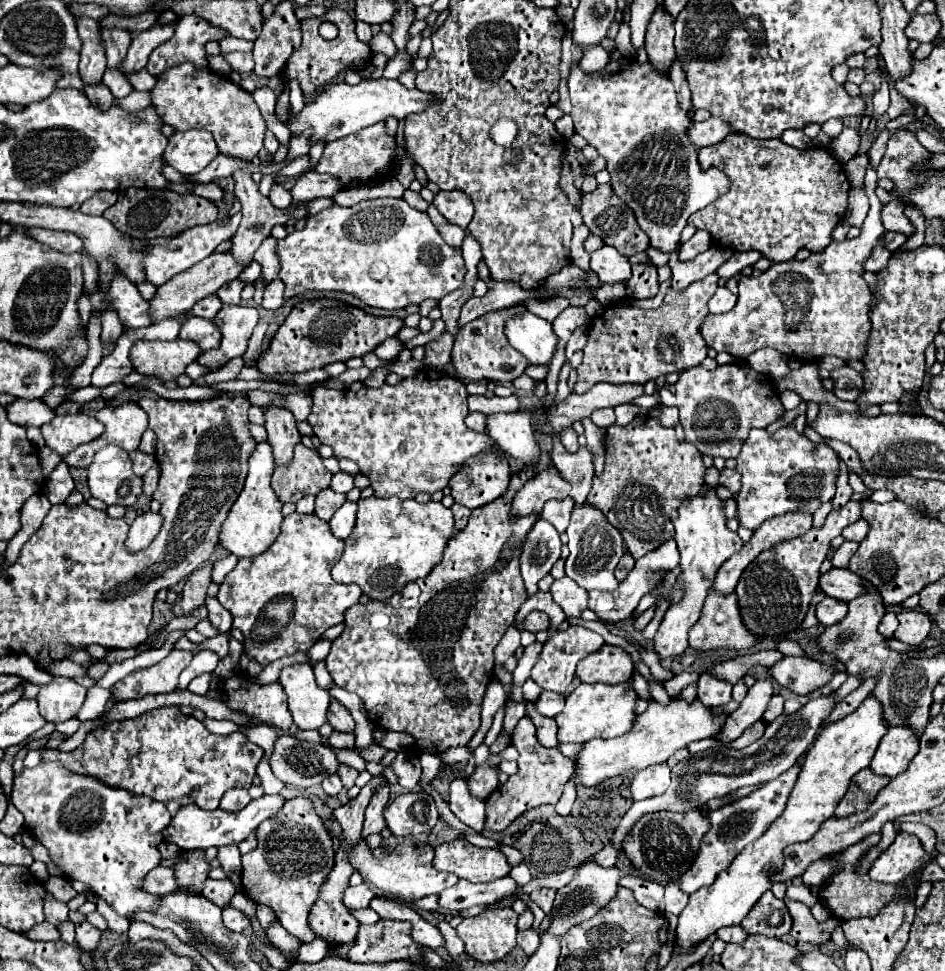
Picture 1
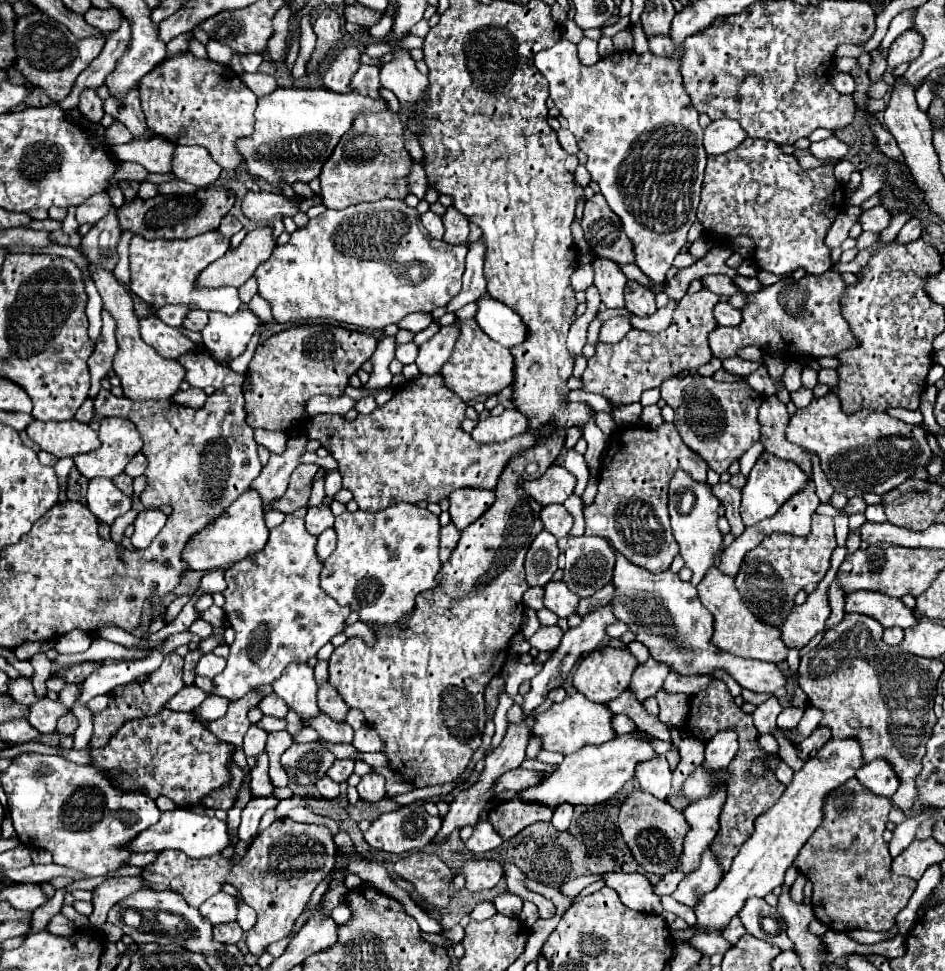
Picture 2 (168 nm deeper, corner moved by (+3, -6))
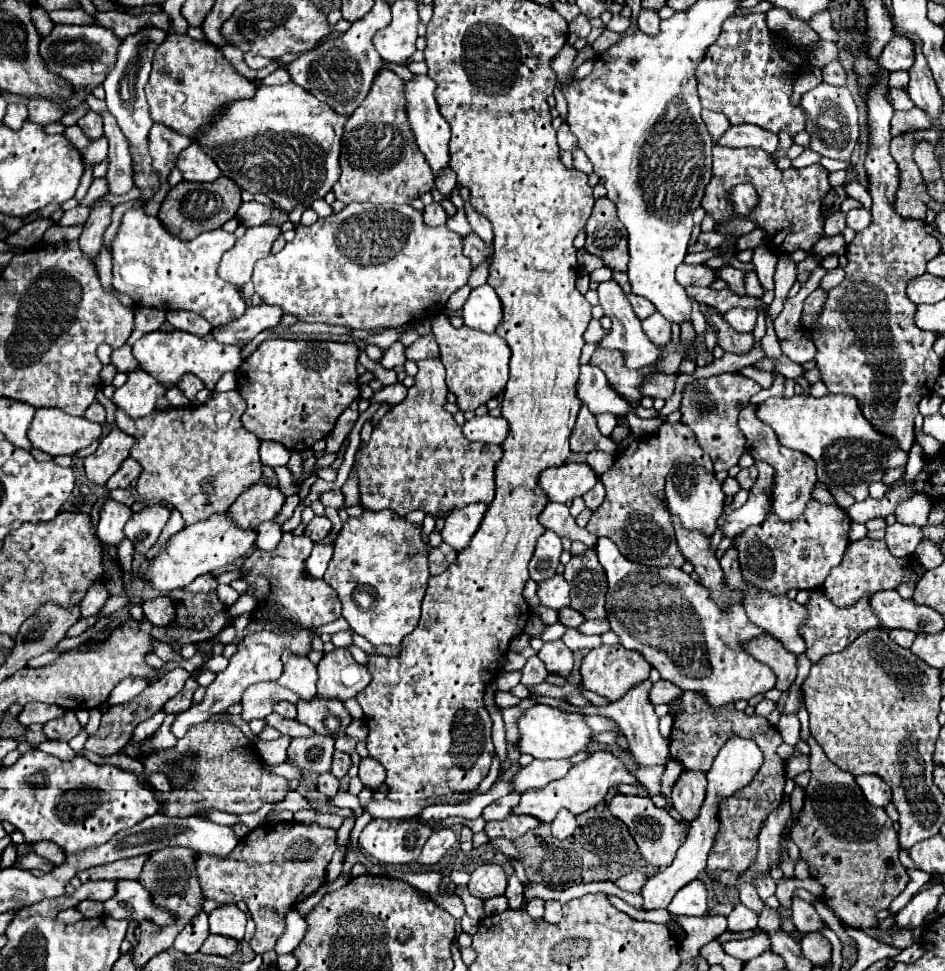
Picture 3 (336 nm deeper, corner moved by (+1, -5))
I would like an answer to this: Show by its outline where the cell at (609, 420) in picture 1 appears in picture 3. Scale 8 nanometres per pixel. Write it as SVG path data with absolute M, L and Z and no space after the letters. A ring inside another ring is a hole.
M602 413L600 417L596 417L598 419L598 429L600 429L600 433L602 435L610 435L612 433L612 429L616 427L616 417L612 417L612 413Z

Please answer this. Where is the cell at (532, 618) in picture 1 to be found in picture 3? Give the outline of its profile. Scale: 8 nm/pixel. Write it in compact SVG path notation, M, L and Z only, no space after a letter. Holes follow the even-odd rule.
M560 639L544 643L544 647L542 647L542 651L538 653L538 657L540 657L542 663L546 665L548 673L568 679L574 661L572 661L572 651L570 651Z

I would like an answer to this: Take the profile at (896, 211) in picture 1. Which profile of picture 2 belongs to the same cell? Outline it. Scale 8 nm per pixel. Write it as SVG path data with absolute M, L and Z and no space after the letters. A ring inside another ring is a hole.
M874 206L870 210L864 210L858 218L862 222L862 228L868 232L882 232L890 224L890 212L884 206Z

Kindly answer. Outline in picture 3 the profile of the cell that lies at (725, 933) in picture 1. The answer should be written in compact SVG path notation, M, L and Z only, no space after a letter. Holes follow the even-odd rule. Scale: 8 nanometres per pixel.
M736 905L734 911L728 915L728 931L732 933L744 933L756 929L756 923L758 923L758 913L746 909L744 905Z

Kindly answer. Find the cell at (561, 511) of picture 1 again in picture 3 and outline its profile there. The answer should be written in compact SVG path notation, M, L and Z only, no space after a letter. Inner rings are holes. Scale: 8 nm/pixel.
M550 501L544 507L544 511L540 513L540 523L546 529L550 529L556 535L560 535L560 537L568 537L572 541L582 541L588 547L594 547L596 541L598 541L596 535L592 535L586 529L582 529L582 527L576 525L574 517L568 513L568 507L562 505L562 503L552 503Z

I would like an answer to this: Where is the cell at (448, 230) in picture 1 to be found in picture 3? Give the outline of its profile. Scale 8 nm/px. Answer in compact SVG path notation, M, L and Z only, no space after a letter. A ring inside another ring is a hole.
M430 203L430 205L426 205L424 207L424 211L422 211L422 215L424 215L424 223L426 225L430 225L430 227L436 227L436 225L444 225L446 223L446 219L448 219L448 215L446 215L446 211L442 209L442 205L440 203Z

